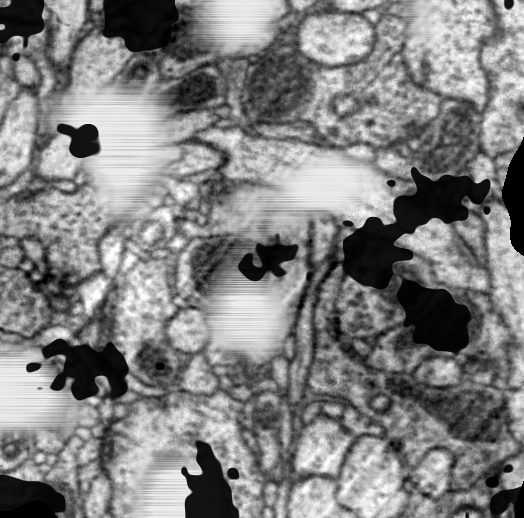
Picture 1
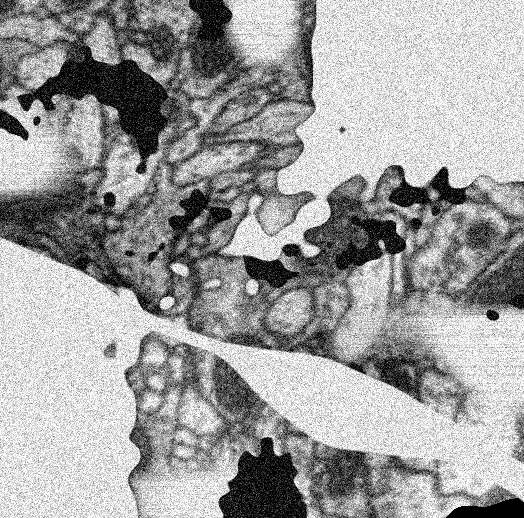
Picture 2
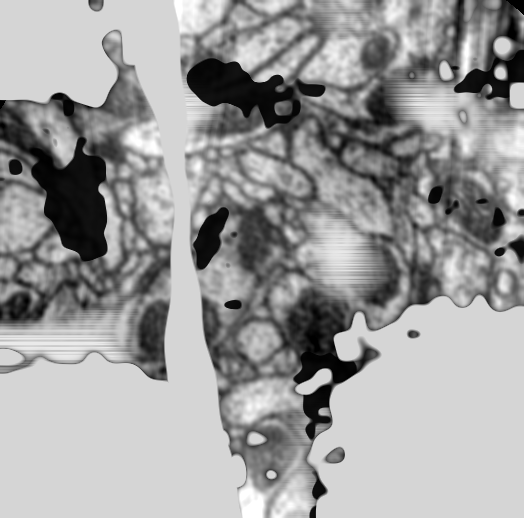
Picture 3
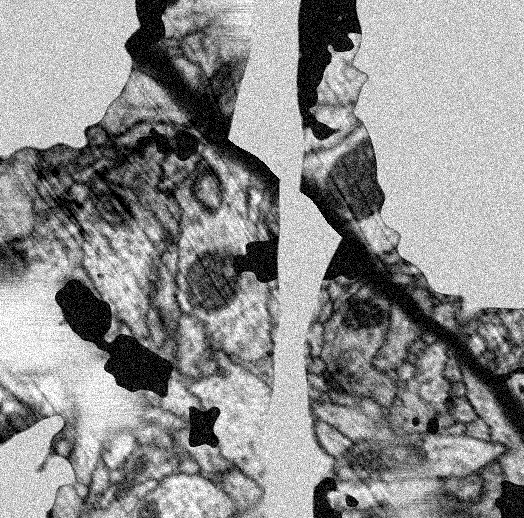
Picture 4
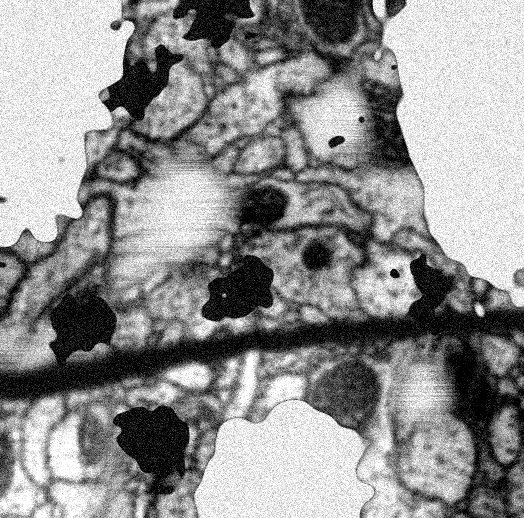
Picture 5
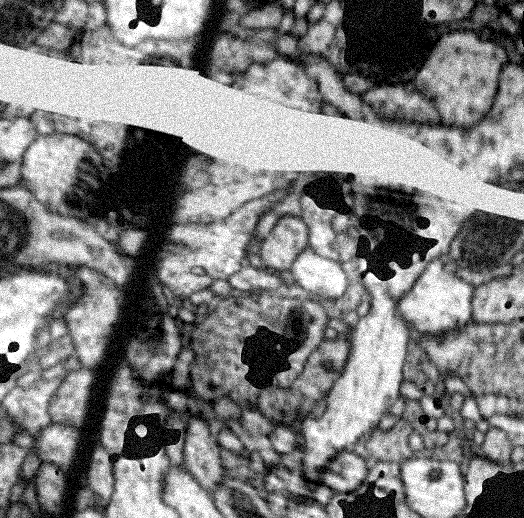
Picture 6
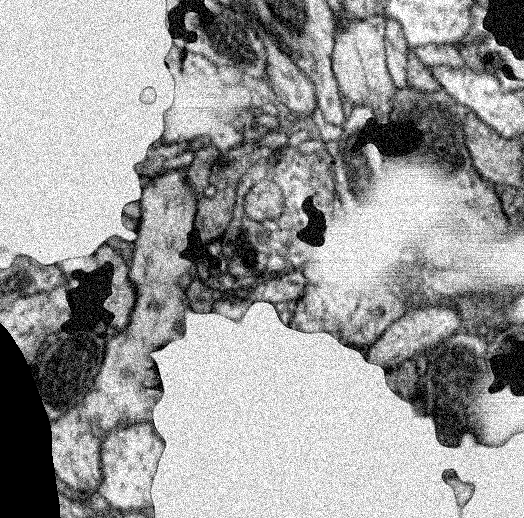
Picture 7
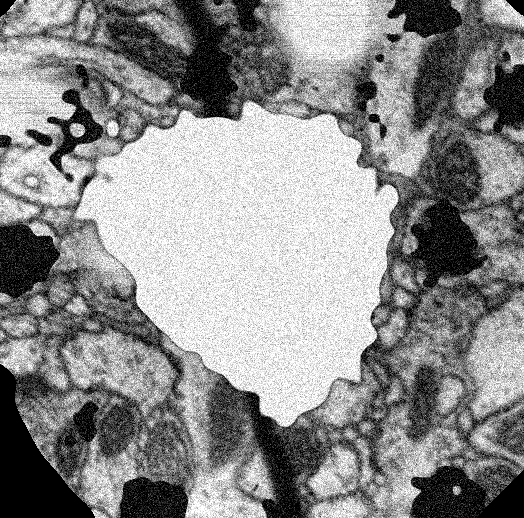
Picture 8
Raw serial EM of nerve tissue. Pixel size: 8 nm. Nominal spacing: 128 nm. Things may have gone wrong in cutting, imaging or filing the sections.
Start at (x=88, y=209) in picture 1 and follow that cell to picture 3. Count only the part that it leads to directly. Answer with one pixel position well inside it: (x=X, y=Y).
(x=159, y=198)

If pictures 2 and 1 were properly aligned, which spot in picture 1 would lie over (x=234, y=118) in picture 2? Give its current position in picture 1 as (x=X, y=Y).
(x=180, y=121)

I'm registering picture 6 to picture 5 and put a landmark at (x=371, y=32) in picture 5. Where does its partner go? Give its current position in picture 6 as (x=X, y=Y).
(x=23, y=191)

